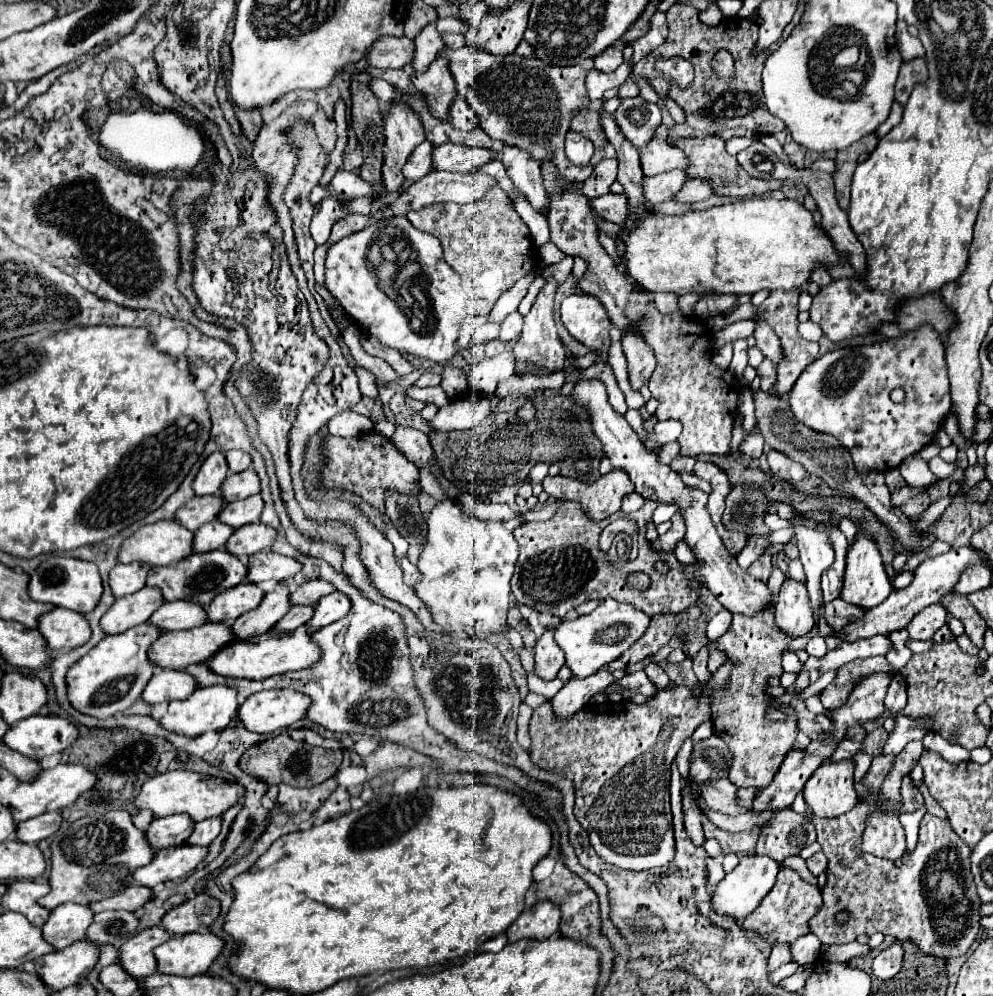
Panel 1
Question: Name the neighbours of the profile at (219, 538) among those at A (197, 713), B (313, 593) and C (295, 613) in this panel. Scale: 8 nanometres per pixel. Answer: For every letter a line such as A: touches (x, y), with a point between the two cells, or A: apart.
A: apart
B: apart
C: apart

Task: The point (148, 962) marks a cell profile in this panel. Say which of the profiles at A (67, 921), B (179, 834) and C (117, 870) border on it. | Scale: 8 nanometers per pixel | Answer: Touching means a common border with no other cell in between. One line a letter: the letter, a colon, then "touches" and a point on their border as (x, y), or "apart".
A: apart
B: apart
C: apart

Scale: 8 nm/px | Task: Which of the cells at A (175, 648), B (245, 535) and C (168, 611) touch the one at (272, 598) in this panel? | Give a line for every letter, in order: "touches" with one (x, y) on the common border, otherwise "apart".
A: touches (232, 632)
B: apart
C: apart

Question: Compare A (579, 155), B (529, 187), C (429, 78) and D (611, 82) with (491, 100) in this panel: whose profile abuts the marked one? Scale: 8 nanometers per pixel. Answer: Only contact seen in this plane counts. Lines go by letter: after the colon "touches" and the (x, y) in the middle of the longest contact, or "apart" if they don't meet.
A: touches (566, 153)
B: touches (524, 149)
C: touches (450, 72)
D: touches (585, 85)

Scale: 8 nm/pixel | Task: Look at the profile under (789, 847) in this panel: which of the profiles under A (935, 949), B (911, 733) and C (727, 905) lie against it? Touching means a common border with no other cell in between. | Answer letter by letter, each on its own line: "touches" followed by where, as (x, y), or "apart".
A: touches (813, 825)
B: apart
C: touches (769, 857)

